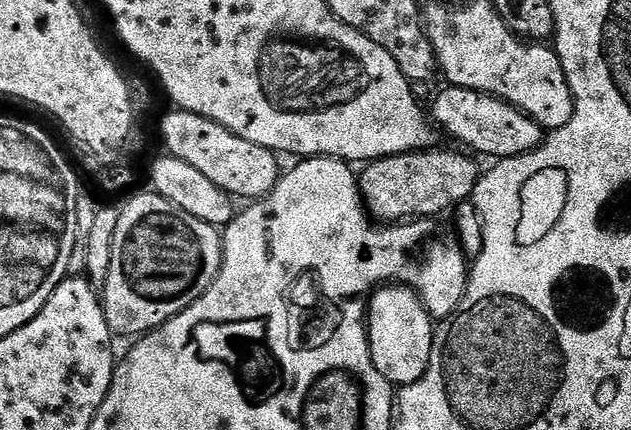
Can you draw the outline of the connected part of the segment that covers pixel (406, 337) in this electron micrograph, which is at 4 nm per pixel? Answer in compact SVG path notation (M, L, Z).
M382 286L369 297L367 327L375 370L394 386L419 382L431 362L435 321L416 292L404 286Z

